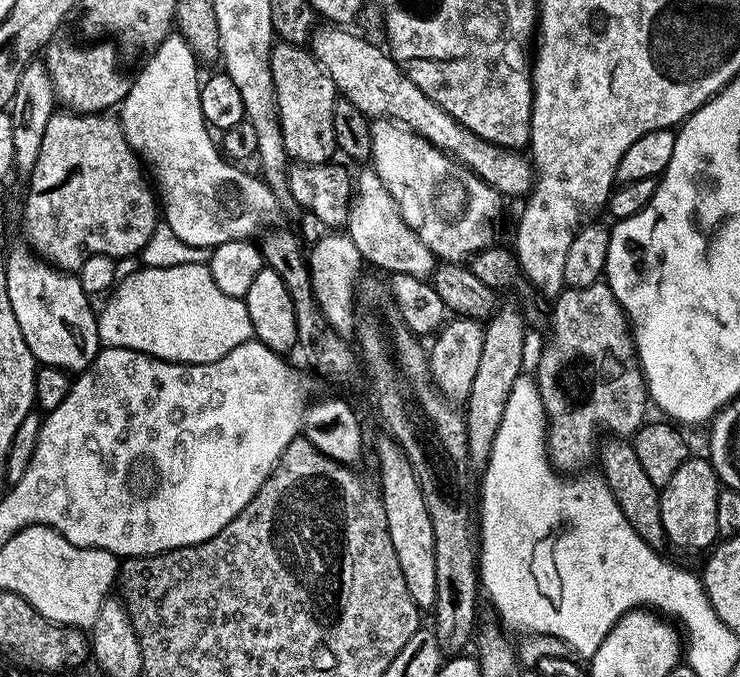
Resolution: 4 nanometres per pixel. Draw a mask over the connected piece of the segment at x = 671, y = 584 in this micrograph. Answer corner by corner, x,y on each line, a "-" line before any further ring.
518,379
513,384
512,393
502,414
502,422
496,431
494,446
487,464
483,465
484,485
480,488
480,512
478,508
478,580
488,590
489,596
494,600
495,606
504,618
503,623
520,630
539,630
549,636
559,636
568,645
594,650
606,638
606,634
620,621
620,617
628,612
647,606
652,610
664,610
672,604
676,614
690,610
690,602
694,599
693,593
688,593
688,576
680,568
675,568
668,560
660,557
661,553
652,548
630,526
626,515
622,514
618,502
614,498
604,480
599,475
580,476
584,474
561,474
548,458
546,447
546,417
543,407
536,406
529,416
524,416
524,380

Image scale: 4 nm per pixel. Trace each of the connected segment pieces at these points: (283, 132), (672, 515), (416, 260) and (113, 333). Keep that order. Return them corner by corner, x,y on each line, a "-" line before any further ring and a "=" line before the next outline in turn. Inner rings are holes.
277,43
272,50
271,62
272,88
276,92
274,112
277,112
275,115
280,126
280,142
284,145
285,153
293,161
302,164
329,163
338,152
334,138
334,102
338,93
330,74
307,47
298,44
=
690,458
674,470
674,478
666,482
666,486
659,489
661,522
667,541
678,548
705,548
711,549
719,537
718,523
715,521
718,513
718,498
722,489
721,481
707,459
696,460
=
368,170
354,180
352,206
348,209
346,234
358,246
361,257
368,260
384,274
397,272
421,278
431,277
438,264
437,257
410,230
410,226
402,218
400,207
394,202
392,195
386,190
382,178
374,170
=
207,263
162,268
140,266
125,280
119,281
108,298
104,309
99,309
96,325
100,331
101,345
110,348
129,348
155,356
158,360
173,360
175,364
205,364
230,354
234,346
242,346
242,342
254,336
245,301
220,290

